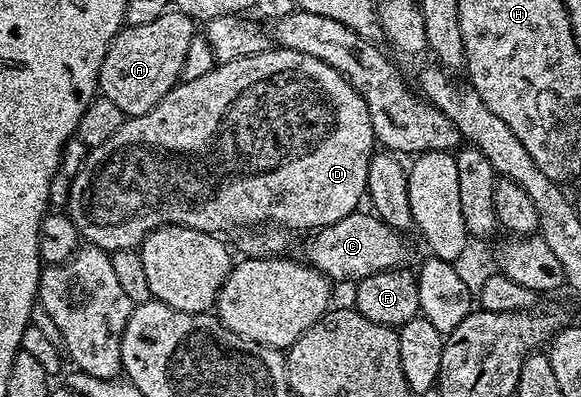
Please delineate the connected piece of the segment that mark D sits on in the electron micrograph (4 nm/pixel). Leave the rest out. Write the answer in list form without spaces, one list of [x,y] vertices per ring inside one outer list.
[[[273,46],[267,52],[240,56],[235,58],[235,62],[217,64],[207,74],[203,74],[203,78],[181,80],[157,105],[147,110],[147,114],[128,117],[125,124],[119,126],[119,130],[115,130],[111,138],[107,138],[107,142],[89,149],[79,174],[71,177],[67,215],[77,228],[82,241],[110,254],[128,248],[140,249],[147,237],[165,224],[178,224],[191,230],[214,234],[226,234],[225,232],[231,231],[232,228],[248,230],[254,226],[316,230],[331,226],[362,207],[363,197],[369,186],[369,164],[374,155],[375,137],[367,102],[363,102],[363,98],[351,86],[348,78],[339,74],[339,70],[335,70],[327,62],[311,58],[311,54],[299,54],[299,50]]]

